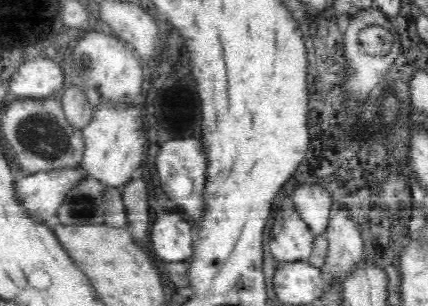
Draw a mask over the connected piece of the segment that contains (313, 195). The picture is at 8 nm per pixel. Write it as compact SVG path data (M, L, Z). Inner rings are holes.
M299 186L292 195L294 209L304 224L308 225L314 238L322 238L333 215L332 199L322 188Z

